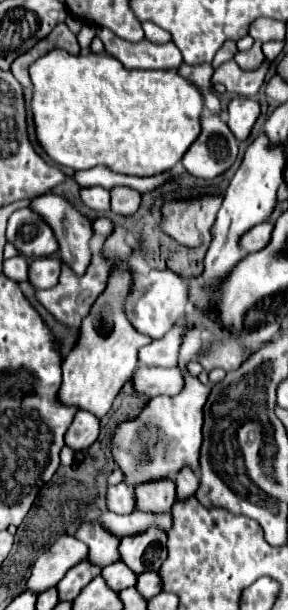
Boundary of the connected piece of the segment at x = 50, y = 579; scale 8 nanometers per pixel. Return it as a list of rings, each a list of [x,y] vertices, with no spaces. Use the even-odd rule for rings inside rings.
[[[74,535],[58,537],[58,541],[34,563],[32,575],[28,579],[28,589],[42,593],[48,587],[54,587],[58,579],[66,575],[68,569],[72,569],[86,557],[88,547],[80,539],[76,539]]]

